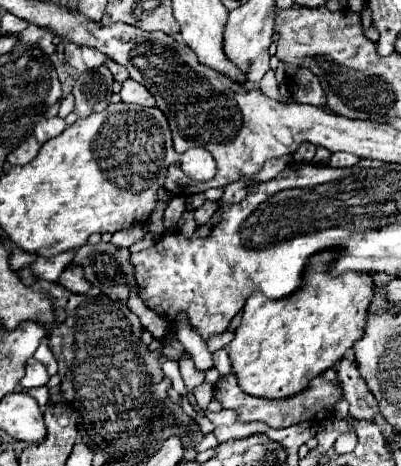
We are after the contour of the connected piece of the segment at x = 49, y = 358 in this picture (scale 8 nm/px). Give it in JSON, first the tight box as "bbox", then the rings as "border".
{"bbox":[33,338,57,376],"border":[[[43,338],[41,340],[41,344],[39,344],[39,348],[37,348],[37,352],[35,352],[35,356],[33,356],[35,360],[39,360],[45,368],[47,368],[47,372],[53,376],[53,374],[57,374],[57,362],[55,362],[55,358],[53,358],[53,354],[51,354],[51,350],[49,350],[49,346],[47,346],[47,340]]]}

